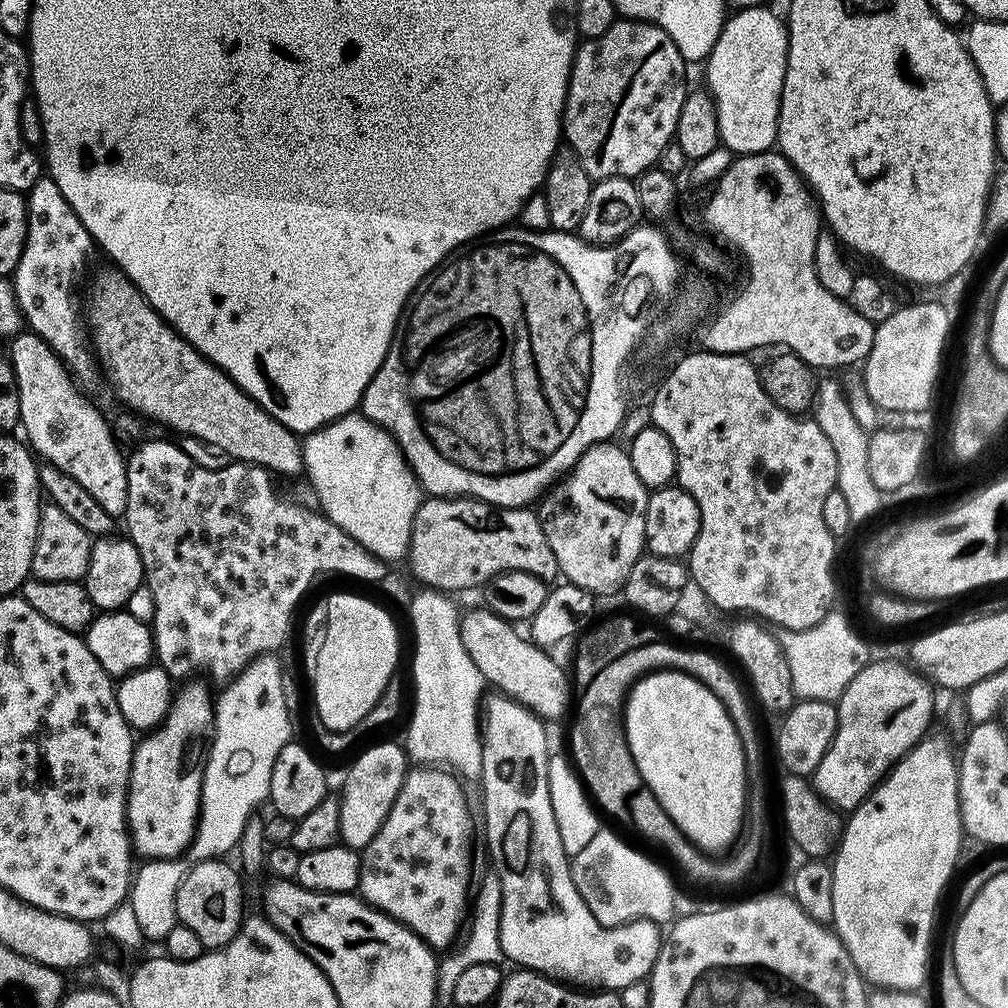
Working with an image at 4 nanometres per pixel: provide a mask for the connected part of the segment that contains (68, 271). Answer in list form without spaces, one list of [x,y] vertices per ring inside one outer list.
[[[41,175],[40,179],[34,182],[34,186],[26,193],[26,201],[28,221],[26,222],[24,249],[18,258],[15,271],[10,276],[17,304],[23,316],[23,323],[55,350],[77,385],[96,384],[102,380],[102,372],[98,367],[89,333],[82,323],[82,296],[81,293],[80,296],[76,293],[80,288],[80,283],[84,280],[84,275],[86,275],[85,280],[89,275],[88,255],[91,254],[92,248],[94,252],[92,235],[86,230],[86,226],[78,218],[70,202],[66,202],[62,190],[58,190],[58,182],[54,182],[51,175]]]

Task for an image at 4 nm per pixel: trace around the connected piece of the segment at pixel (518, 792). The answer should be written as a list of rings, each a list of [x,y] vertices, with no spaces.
[[[488,694],[482,700],[482,770],[478,777],[478,784],[484,787],[484,836],[488,839],[488,852],[492,855],[492,860],[496,863],[496,872],[494,872],[495,879],[500,882],[500,941],[502,942],[502,950],[504,951],[504,960],[510,962],[513,960],[513,965],[519,966],[524,970],[531,970],[540,973],[541,976],[549,977],[557,982],[567,982],[572,986],[579,986],[584,990],[619,990],[630,986],[634,982],[645,979],[651,973],[652,967],[656,965],[656,959],[660,953],[660,946],[662,943],[662,928],[661,925],[654,923],[652,920],[631,920],[628,924],[619,924],[617,928],[607,928],[602,922],[598,922],[598,918],[594,918],[594,914],[590,910],[590,906],[586,906],[586,902],[582,898],[582,894],[578,894],[578,890],[574,886],[574,878],[572,877],[572,866],[570,858],[566,854],[566,850],[562,850],[562,838],[558,838],[558,822],[554,822],[554,806],[550,806],[550,786],[548,785],[548,757],[550,749],[548,749],[548,732],[545,721],[537,716],[535,712],[519,701],[512,699],[510,696],[503,694]]]

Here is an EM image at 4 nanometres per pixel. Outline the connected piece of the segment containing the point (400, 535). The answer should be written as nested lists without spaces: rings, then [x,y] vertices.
[[[349,414],[325,424],[315,432],[307,433],[302,447],[306,477],[312,482],[324,515],[342,530],[346,530],[346,534],[353,536],[373,556],[378,556],[385,562],[403,561],[408,555],[412,523],[422,499],[422,489],[407,458],[396,445],[395,438],[363,414]]]

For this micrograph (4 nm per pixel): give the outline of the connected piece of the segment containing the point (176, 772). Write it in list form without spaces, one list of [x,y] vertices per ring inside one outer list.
[[[188,682],[183,685],[184,688],[175,693],[172,697],[172,705],[168,707],[168,712],[164,719],[147,733],[148,736],[144,741],[137,743],[132,750],[132,769],[130,770],[130,782],[128,783],[128,834],[132,837],[132,847],[135,855],[148,860],[166,860],[169,858],[180,858],[187,853],[192,839],[196,836],[196,822],[200,815],[200,791],[202,790],[202,782],[204,781],[204,761],[208,758],[208,750],[210,741],[216,730],[216,709],[214,707],[214,696],[208,693],[209,685],[192,684],[196,682]]]

